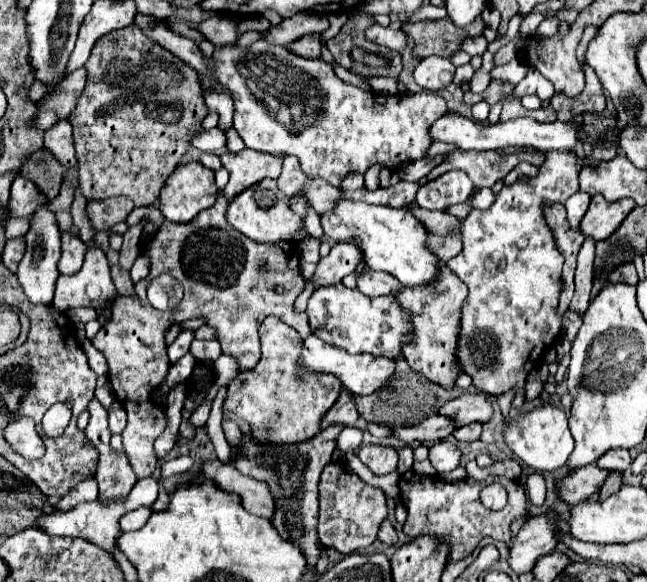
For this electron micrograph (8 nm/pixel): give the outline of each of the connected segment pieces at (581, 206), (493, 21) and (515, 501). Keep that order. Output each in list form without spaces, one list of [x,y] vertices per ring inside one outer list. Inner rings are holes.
[[[577,191],[575,195],[571,195],[567,199],[567,203],[565,203],[565,207],[567,207],[567,219],[569,219],[569,223],[571,223],[573,229],[579,227],[579,221],[583,219],[583,215],[585,215],[585,211],[589,207],[589,199],[591,197],[585,191]]]
[[[487,5],[481,14],[483,21],[485,21],[485,25],[487,27],[491,27],[491,29],[495,29],[497,31],[497,27],[499,27],[499,11],[495,9],[495,7],[491,7],[491,5]]]
[[[409,471],[409,473],[401,475],[399,489],[401,489],[401,495],[399,495],[401,503],[407,509],[407,521],[403,525],[403,533],[407,535],[407,539],[413,541],[415,537],[421,537],[421,535],[435,537],[437,543],[445,543],[451,547],[449,563],[469,557],[473,553],[473,549],[479,545],[479,541],[485,537],[508,542],[512,539],[511,523],[519,521],[521,517],[529,517],[523,483],[511,481],[507,477],[491,475],[485,481],[475,481],[471,477],[465,477],[457,483],[447,483],[437,477],[423,477],[423,475],[417,475],[415,471]],[[495,481],[501,483],[509,493],[509,503],[505,505],[503,511],[485,509],[479,501],[481,489]]]

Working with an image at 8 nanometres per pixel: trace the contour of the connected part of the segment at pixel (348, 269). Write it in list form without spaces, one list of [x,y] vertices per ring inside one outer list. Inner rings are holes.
[[[337,243],[333,245],[327,257],[321,257],[315,273],[311,275],[311,279],[307,279],[307,283],[313,283],[315,289],[341,283],[345,275],[357,271],[359,263],[361,263],[361,255],[355,243]]]

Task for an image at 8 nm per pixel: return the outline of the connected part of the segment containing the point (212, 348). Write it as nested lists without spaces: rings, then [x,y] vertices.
[[[195,339],[189,347],[189,353],[197,361],[215,361],[221,355],[221,345],[219,345],[219,341],[199,341],[199,339]]]

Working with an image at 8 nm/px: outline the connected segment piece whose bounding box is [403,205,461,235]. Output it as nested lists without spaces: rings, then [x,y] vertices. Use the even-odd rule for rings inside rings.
[[[409,205],[403,208],[411,212],[415,219],[423,221],[435,235],[447,235],[451,229],[461,227],[461,221],[447,211],[423,211],[421,207],[410,208]]]

